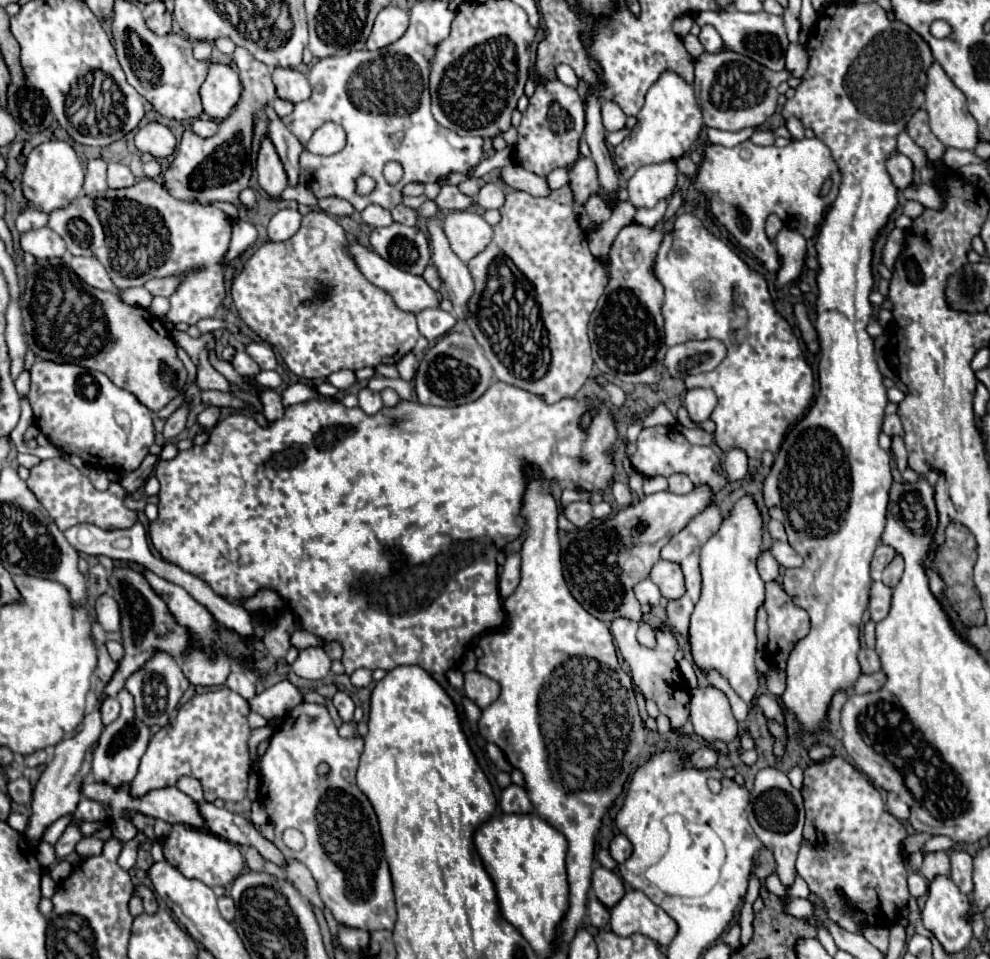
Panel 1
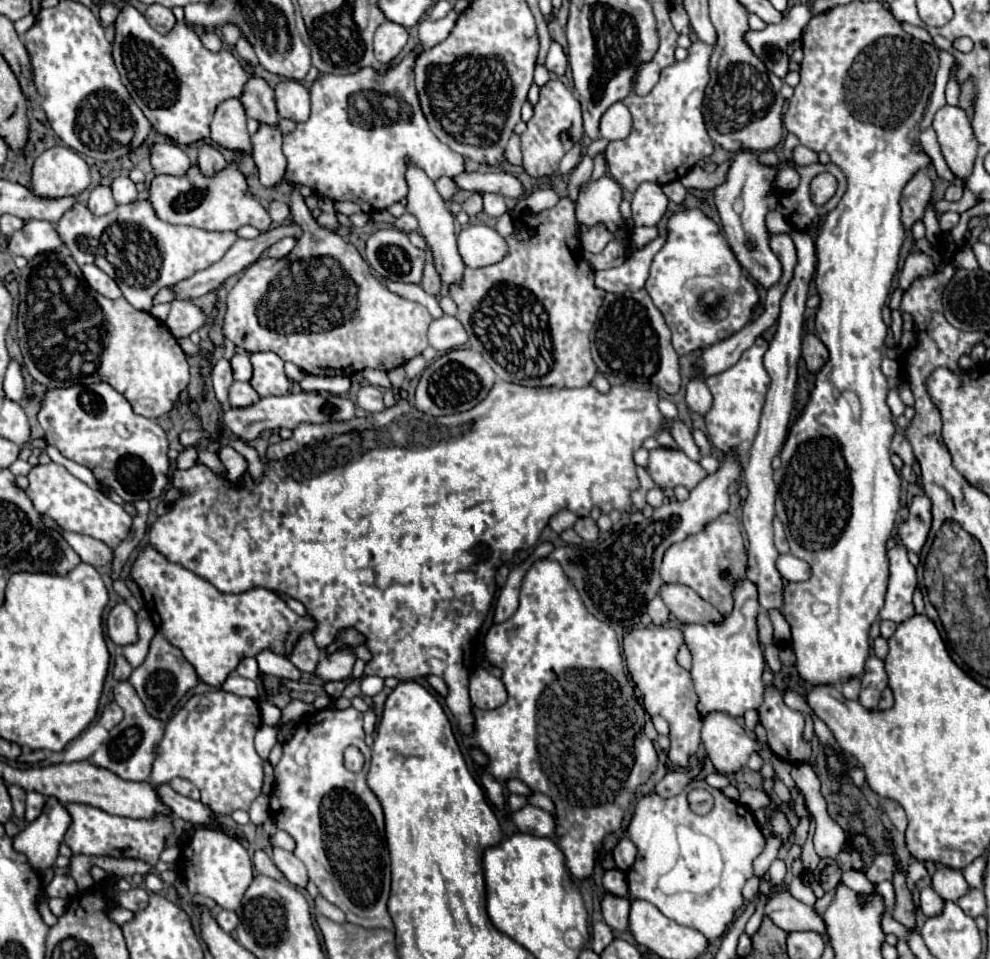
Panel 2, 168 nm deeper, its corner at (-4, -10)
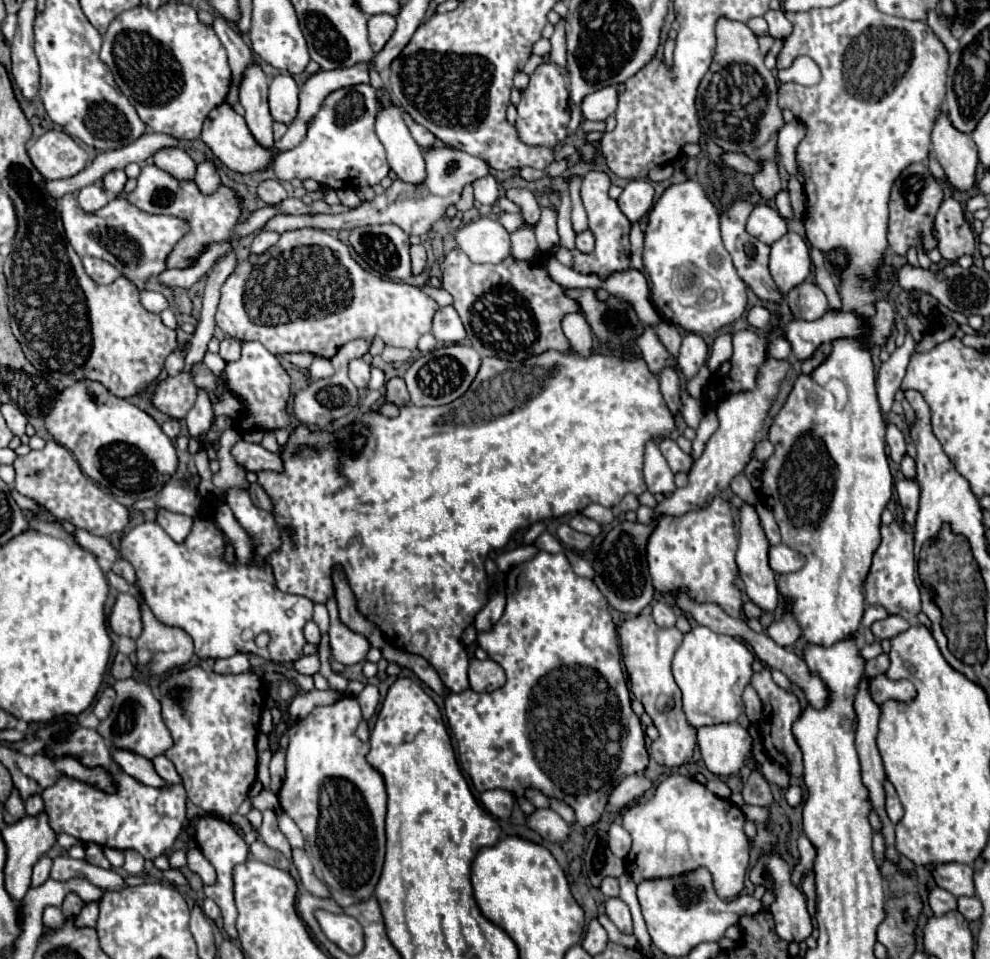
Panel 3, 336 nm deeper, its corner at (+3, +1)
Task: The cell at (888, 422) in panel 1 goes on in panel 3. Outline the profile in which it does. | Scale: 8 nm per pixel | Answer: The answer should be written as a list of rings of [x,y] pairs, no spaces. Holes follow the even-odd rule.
[[[887,425],[885,441],[887,441],[889,449],[891,449],[891,459],[895,463],[899,463],[903,459],[903,455],[905,455],[905,437],[903,437],[903,433],[895,425]]]

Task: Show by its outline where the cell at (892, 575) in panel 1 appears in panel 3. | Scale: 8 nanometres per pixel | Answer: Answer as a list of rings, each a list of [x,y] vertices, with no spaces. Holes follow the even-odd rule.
[[[899,523],[881,527],[881,545],[875,551],[869,571],[869,585],[865,585],[865,601],[869,605],[881,605],[889,615],[899,615],[907,621],[915,621],[921,611],[919,587],[915,585],[915,559],[913,559],[913,535],[903,531]]]

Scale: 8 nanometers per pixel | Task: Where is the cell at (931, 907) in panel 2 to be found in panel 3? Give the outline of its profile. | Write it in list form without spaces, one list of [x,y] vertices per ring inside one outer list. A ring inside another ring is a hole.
[[[941,887],[931,889],[927,901],[929,901],[929,907],[933,909],[935,915],[945,915],[947,911],[953,911],[957,907],[957,897]]]

